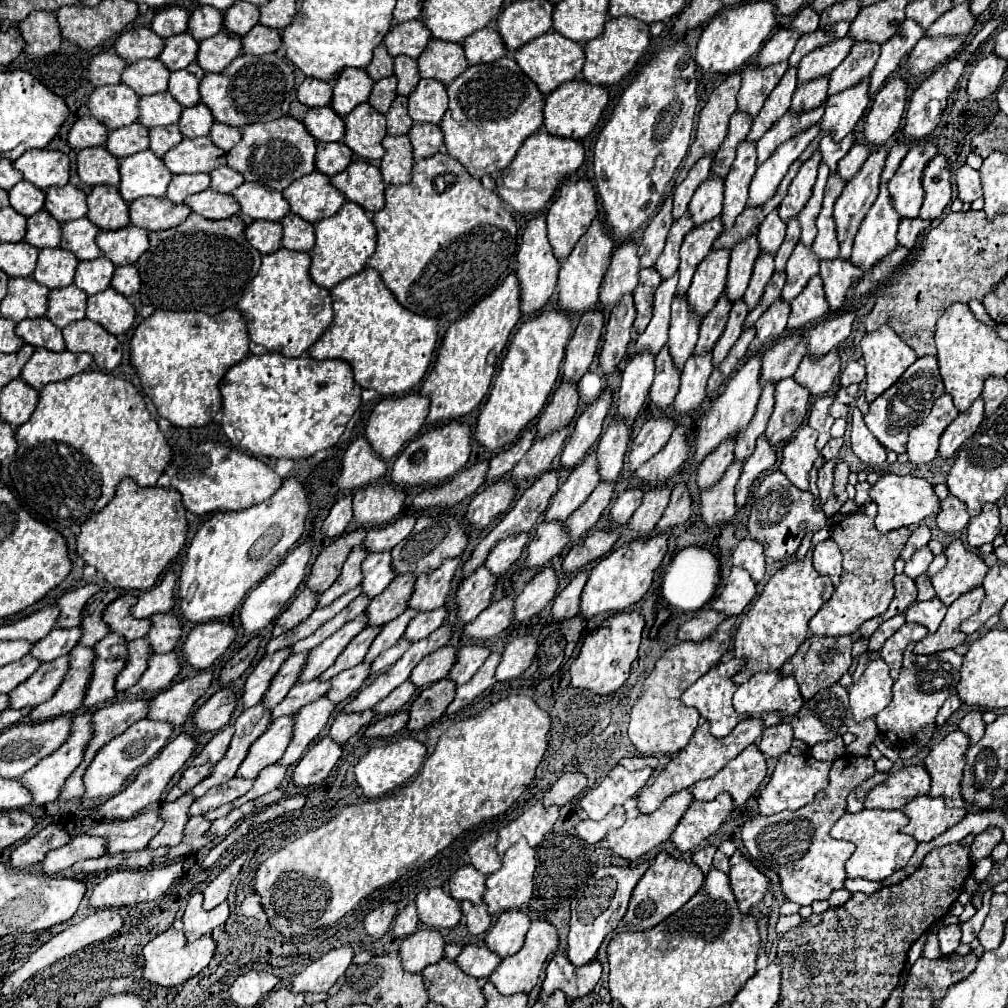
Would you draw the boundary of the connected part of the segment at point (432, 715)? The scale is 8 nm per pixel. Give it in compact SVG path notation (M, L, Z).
M443 679L425 687L411 705L411 717L409 717L407 729L411 731L423 729L431 721L439 719L449 707L449 703L455 699L455 689L457 685L451 679Z

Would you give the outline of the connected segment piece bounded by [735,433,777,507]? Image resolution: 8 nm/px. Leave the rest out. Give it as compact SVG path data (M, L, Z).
M765 433L757 439L757 447L755 451L751 453L751 457L745 461L743 465L743 473L741 473L741 479L737 483L737 489L735 489L735 497L737 497L737 507L743 507L745 501L747 501L747 495L749 495L749 489L753 485L753 481L757 477L761 477L763 473L767 473L769 469L773 469L777 457L775 457L775 449L769 445Z

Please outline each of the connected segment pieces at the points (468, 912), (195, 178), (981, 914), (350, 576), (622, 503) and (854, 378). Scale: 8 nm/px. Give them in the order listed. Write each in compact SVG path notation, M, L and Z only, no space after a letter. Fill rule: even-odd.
M469 901L461 903L461 911L465 915L465 925L469 929L471 935L479 935L485 933L491 925L491 915L487 913L487 905L473 905Z
M197 173L197 175L173 175L167 197L173 203L183 203L187 195L205 191L209 187L209 175L207 173Z
M990 888L984 892L982 897L982 906L976 912L976 914L966 921L965 923L960 924L962 937L961 942L965 944L970 944L977 935L979 934L981 927L984 923L985 917L990 909L990 900L993 895L993 889Z
M357 545L349 553L349 557L347 557L347 561L343 565L343 571L337 577L337 581L325 593L321 593L319 607L325 607L329 603L333 603L337 597L341 597L343 593L347 593L349 589L353 589L353 587L357 587L361 583L361 563L363 563L365 557L367 557L367 553L365 553L363 545Z
M633 487L633 489L625 489L617 501L611 507L611 519L617 525L623 525L629 521L629 517L635 513L635 509L641 505L643 499L643 489L641 487Z
M849 361L847 367L839 373L841 387L849 387L851 383L861 383L865 379L865 367L859 361Z

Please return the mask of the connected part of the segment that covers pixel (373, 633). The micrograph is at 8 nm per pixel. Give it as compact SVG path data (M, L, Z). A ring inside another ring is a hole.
M381 625L379 627L365 627L361 631L361 635L357 635L347 647L345 651L337 657L335 665L331 665L319 679L321 681L327 681L331 677L335 677L337 673L349 669L349 667L355 667L357 663L361 663L365 659L365 653L369 651L369 641L373 641L373 637L377 637L377 633L381 631Z

